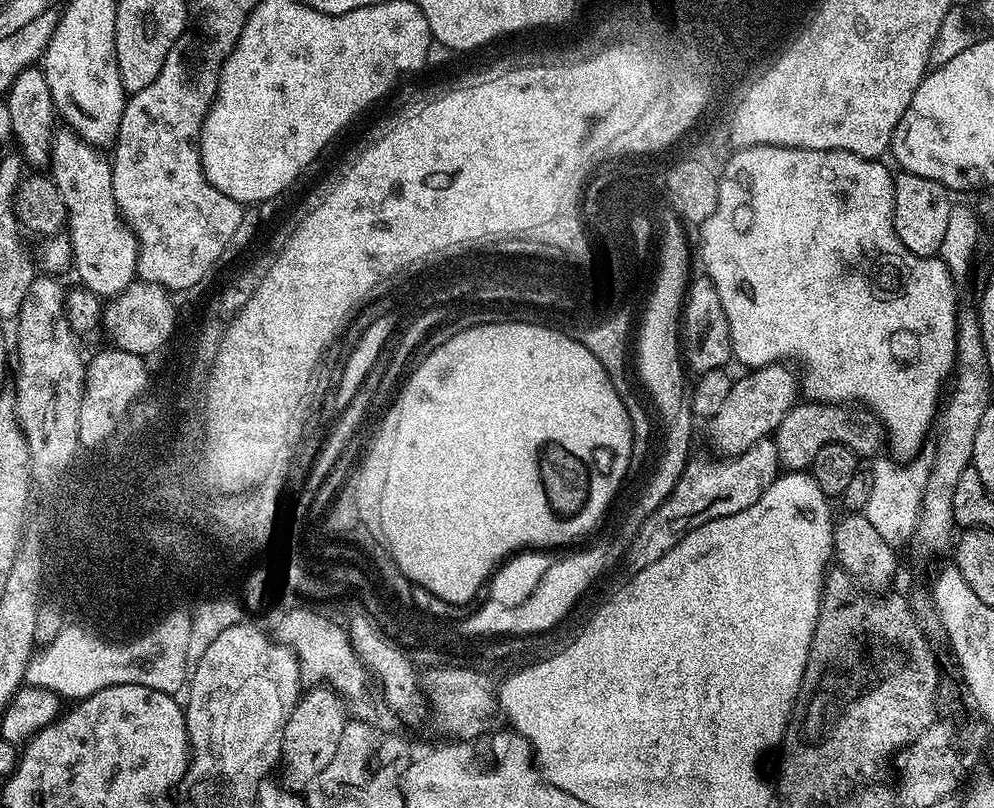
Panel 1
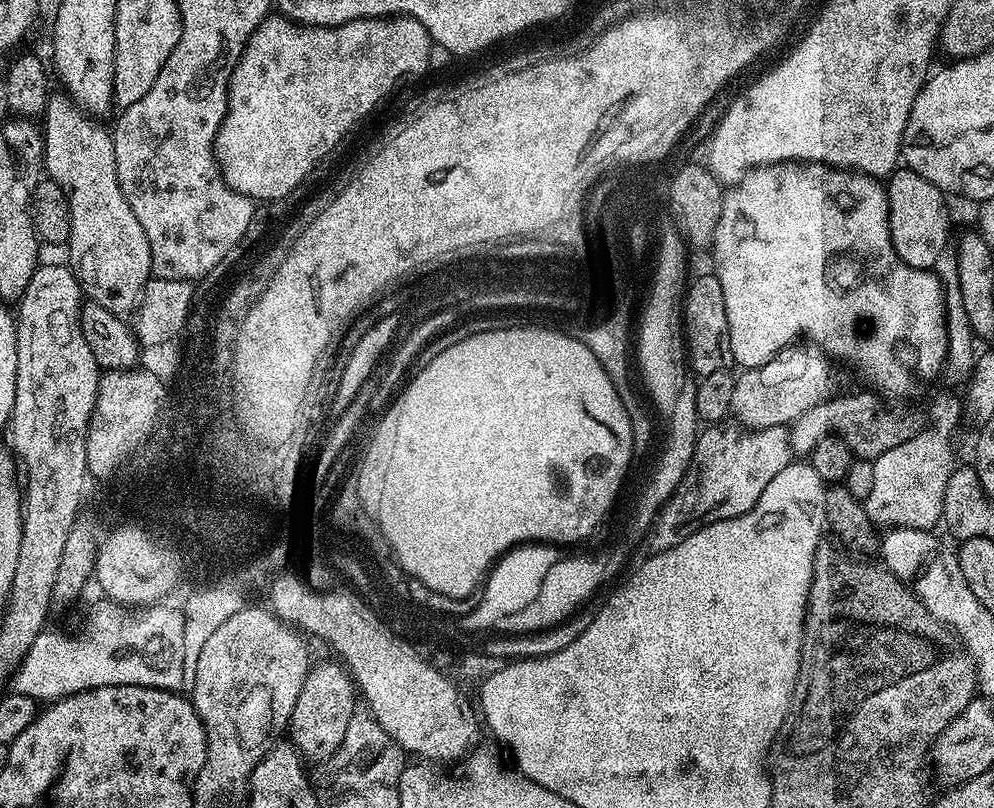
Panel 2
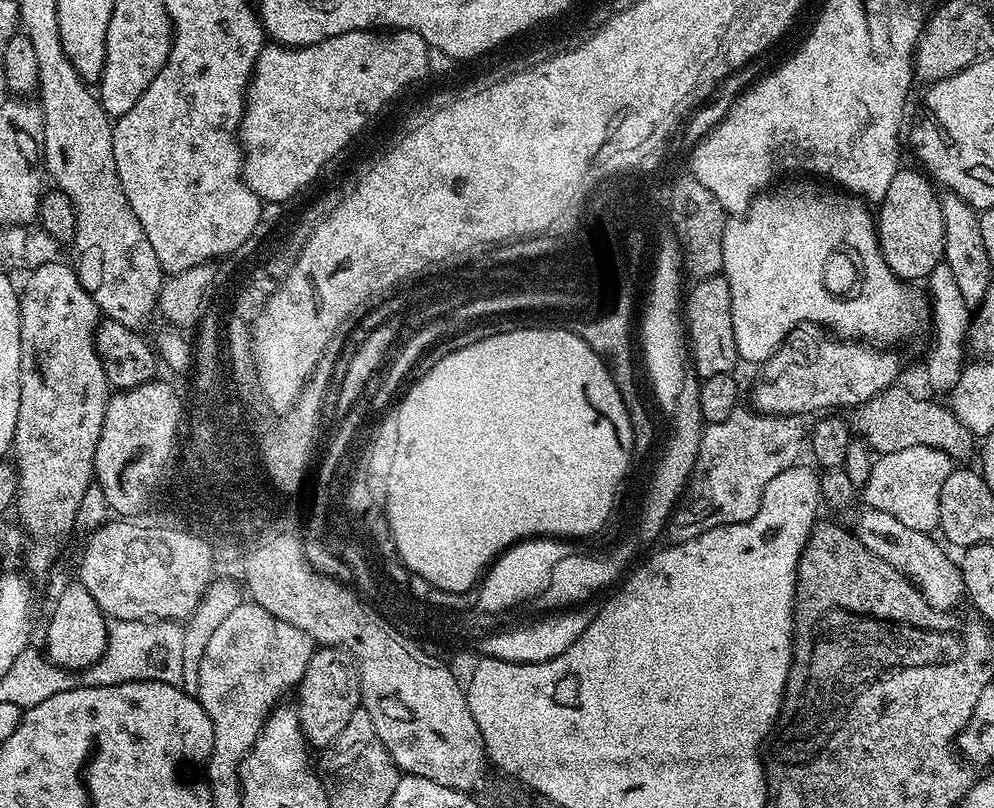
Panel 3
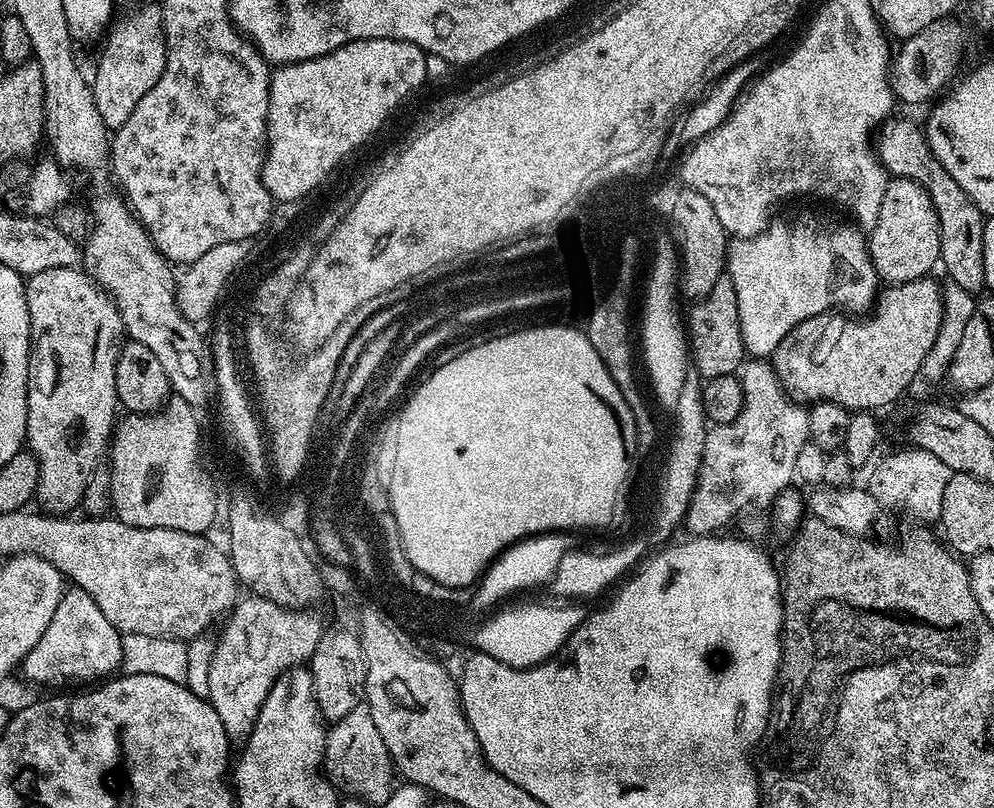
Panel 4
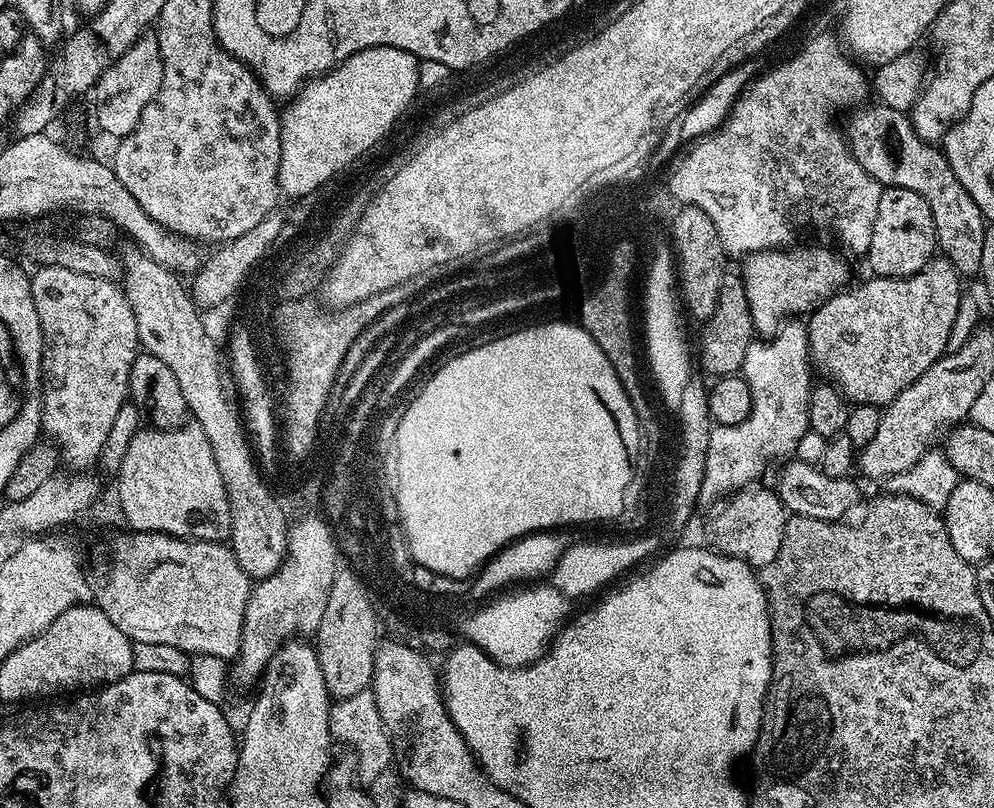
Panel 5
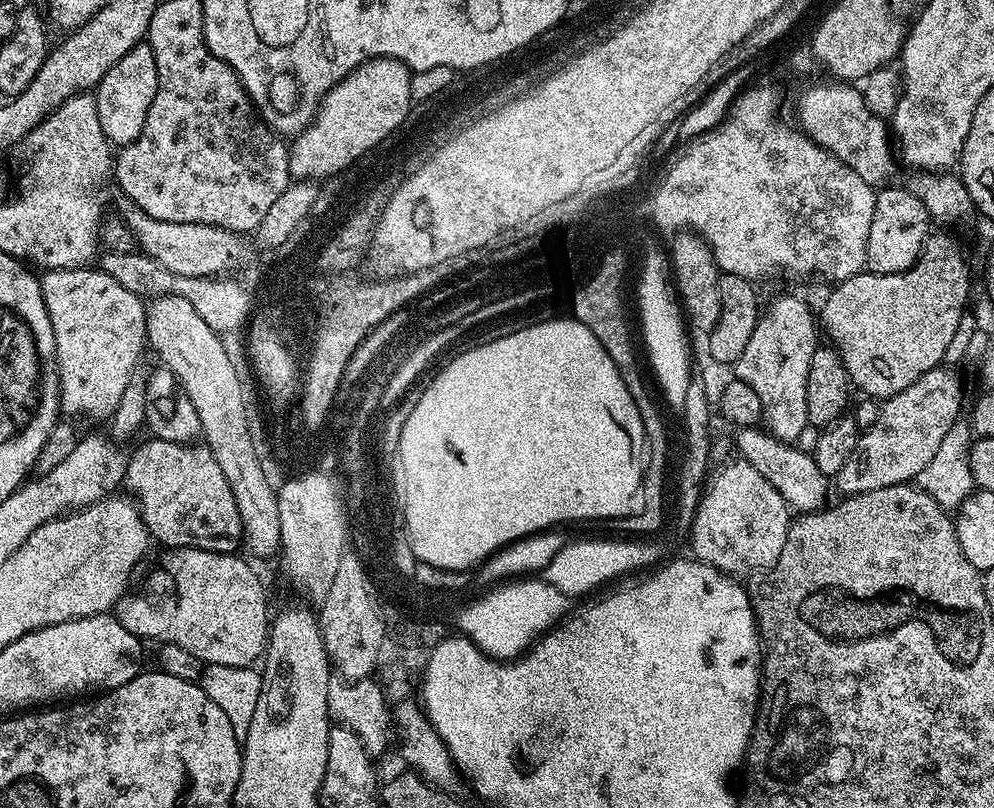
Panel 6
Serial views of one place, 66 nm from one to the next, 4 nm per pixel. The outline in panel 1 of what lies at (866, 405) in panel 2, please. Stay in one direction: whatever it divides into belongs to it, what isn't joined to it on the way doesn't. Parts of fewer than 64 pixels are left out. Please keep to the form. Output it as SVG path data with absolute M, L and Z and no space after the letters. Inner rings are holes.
M797 402L792 405L786 418L782 418L782 422L776 427L774 443L778 450L781 469L803 472L811 469L818 450L822 450L822 446L827 444L846 446L861 458L875 457L880 452L879 448L885 447L886 433L879 418L863 406Z

